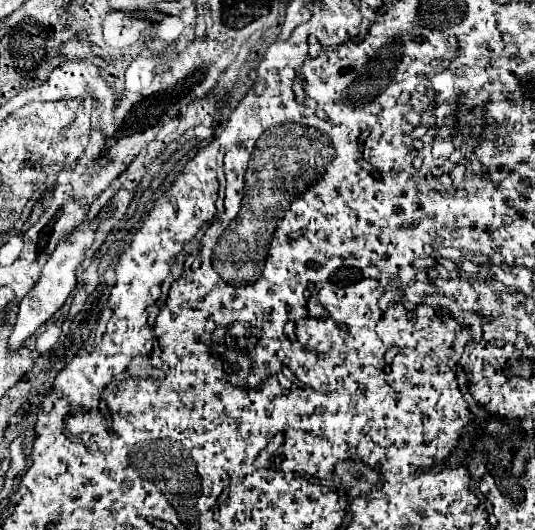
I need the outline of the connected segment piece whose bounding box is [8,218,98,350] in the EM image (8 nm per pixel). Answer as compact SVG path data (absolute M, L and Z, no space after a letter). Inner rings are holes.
M92 218L88 224L80 224L78 228L74 228L74 234L70 234L66 240L62 240L58 244L58 248L54 250L54 254L48 258L40 280L36 282L36 286L24 296L24 300L20 302L20 312L14 324L14 330L8 338L8 348L10 350L18 350L42 324L46 324L66 302L66 298L70 296L70 292L76 286L76 266L82 264L84 260L84 252L86 248L92 244L94 240L94 230L98 228L98 220Z

